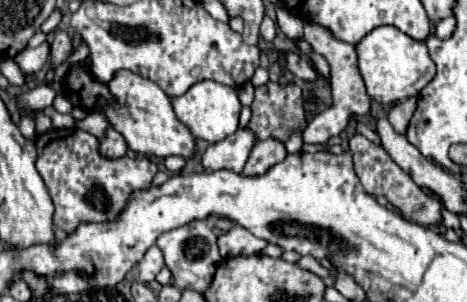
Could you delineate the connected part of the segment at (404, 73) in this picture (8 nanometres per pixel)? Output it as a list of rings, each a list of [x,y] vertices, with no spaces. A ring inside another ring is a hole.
[[[379,26],[369,32],[357,46],[359,70],[367,86],[367,94],[379,104],[393,104],[417,96],[435,76],[435,64],[423,42],[413,40],[393,26]]]

